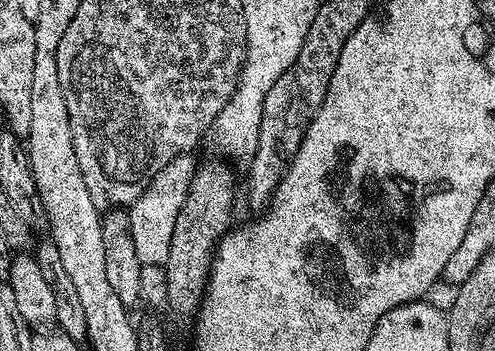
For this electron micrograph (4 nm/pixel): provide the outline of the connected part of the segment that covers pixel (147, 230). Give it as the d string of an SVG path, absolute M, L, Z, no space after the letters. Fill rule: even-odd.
M177 157L168 166L161 168L161 172L157 172L157 176L145 188L145 192L141 192L139 199L129 207L133 248L144 267L162 267L169 256L169 244L173 240L173 226L177 224L177 214L181 212L181 206L185 204L192 177L197 170L197 166L194 166L187 158L190 157Z

